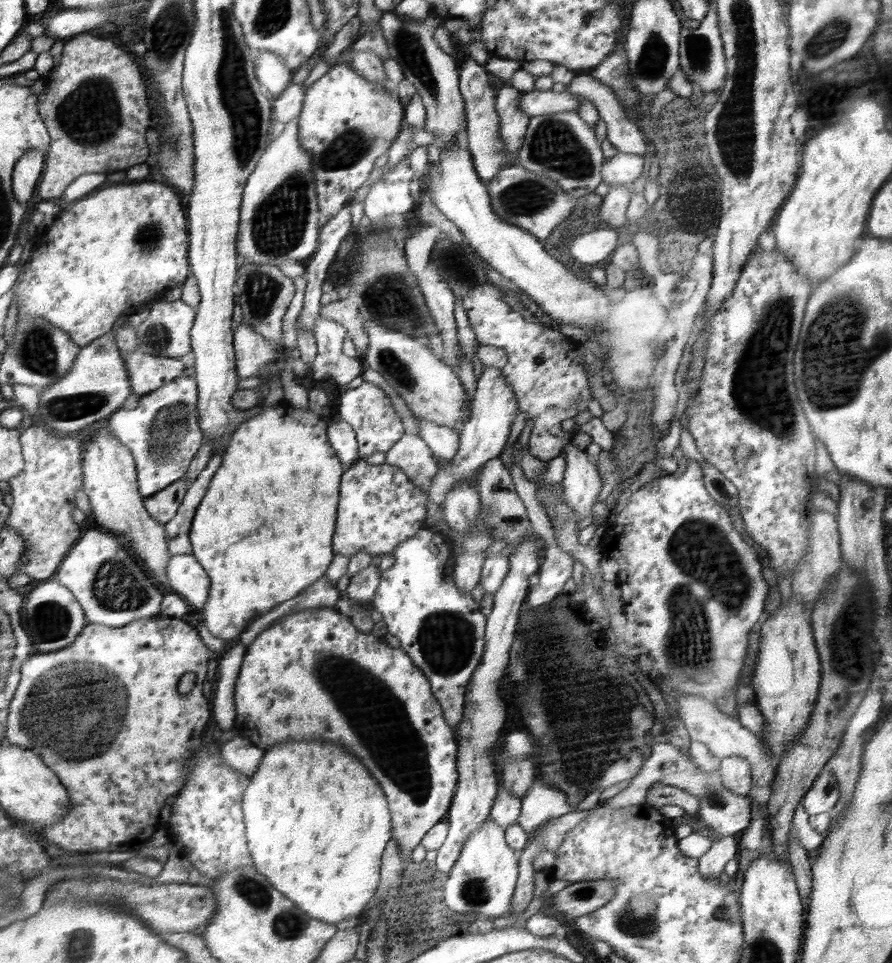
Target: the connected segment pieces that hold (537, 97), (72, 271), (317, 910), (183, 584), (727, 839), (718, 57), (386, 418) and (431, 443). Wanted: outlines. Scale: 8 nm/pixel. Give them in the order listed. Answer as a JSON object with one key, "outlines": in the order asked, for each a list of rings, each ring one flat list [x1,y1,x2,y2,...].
{"outlines":[[[536,89,532,92,527,92,522,98,522,109,527,113,528,116,540,116,540,115,549,115,557,112,564,111,577,111,579,107,579,98,580,95,560,92,554,93,552,90,546,90,546,92,540,92]],[[162,182,120,184,88,195,74,204,47,230,46,244,36,248,23,280,15,286,19,314,43,316,58,328,70,332,72,340,90,346,101,336,114,330,122,316,141,312,151,303,182,285,190,276,191,230,182,198]],[[288,742,288,744,266,750,257,771,252,775,252,788,248,788,248,792,244,793,243,812,248,812,247,840,252,840,251,856,256,856,256,864,253,864,253,867,259,873,263,873,278,892,282,892,290,900,296,900,296,904,300,904,300,908,304,908,308,916,337,925,342,920,360,914,364,906,370,902,370,898,376,894,378,880,380,880,380,856,392,840,390,809,378,782,368,774,368,770,356,758,352,758,342,748,330,742]],[[194,554,173,556,168,565,168,576,174,590,182,594,192,606,204,610,213,582]],[[712,835,712,844,706,854,699,858,699,871,704,877,719,878,724,866,739,853,739,842,730,836]],[[710,2,709,6,708,16,700,22,698,28,681,27,680,60,682,61,682,66,680,70,686,76,686,80,692,84,692,90,694,86,702,94,714,91,718,93,721,90,722,84,724,84,727,73,723,40,718,28,717,8,712,2]],[[364,382,354,389,347,389,342,394,339,404,340,421,346,422,356,434,358,455,366,459,376,452,386,453,405,434,400,417,396,415,390,398,377,384]],[[419,420,418,436,426,442,436,457,450,461,458,454,459,434,446,426,440,426,428,420]]]}

